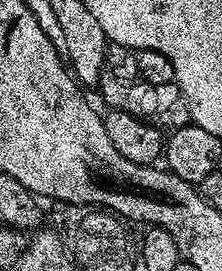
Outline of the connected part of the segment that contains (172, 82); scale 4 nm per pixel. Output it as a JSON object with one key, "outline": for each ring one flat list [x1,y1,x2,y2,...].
{"outline":[[110,46,105,52,105,60,103,61,99,84,100,91,101,99,106,103,104,105,106,108,131,113,142,119,144,123,150,123,152,127,172,129,174,127,186,127,191,122,183,93,179,89,176,79,173,78,171,61,167,57,163,57,163,53,158,51,140,51,134,47]]}

